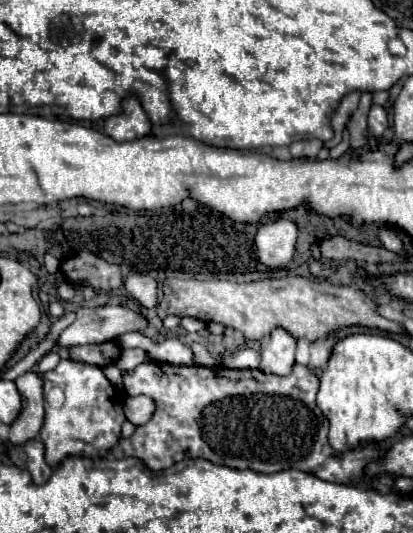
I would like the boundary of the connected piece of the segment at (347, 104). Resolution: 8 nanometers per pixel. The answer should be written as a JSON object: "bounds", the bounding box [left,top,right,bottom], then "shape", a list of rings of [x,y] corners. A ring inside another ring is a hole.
{"bounds":[324,91,362,149],"shape":[[[354,91],[342,99],[337,110],[331,118],[334,137],[332,140],[324,144],[325,147],[331,149],[341,141],[343,130],[350,120],[352,113],[354,113],[354,111],[357,109],[361,95],[362,93],[360,91]]]}

